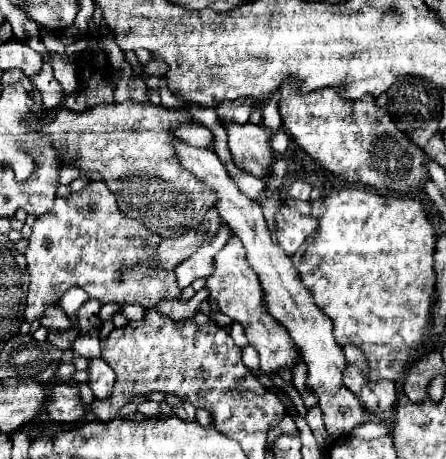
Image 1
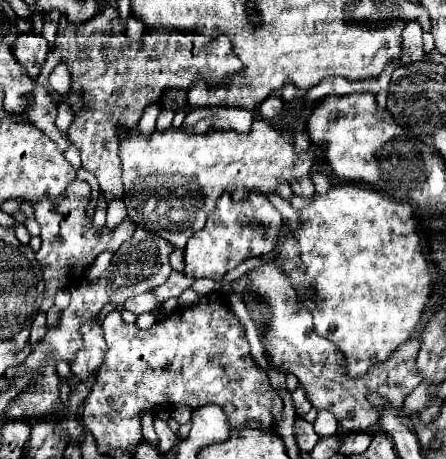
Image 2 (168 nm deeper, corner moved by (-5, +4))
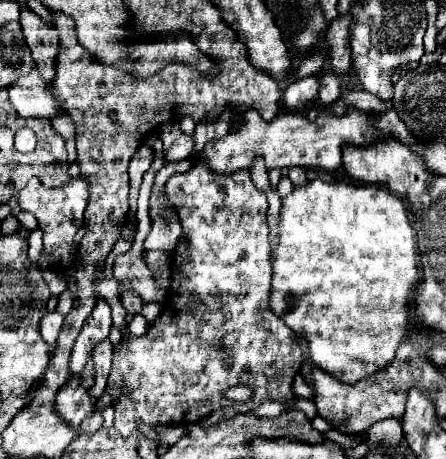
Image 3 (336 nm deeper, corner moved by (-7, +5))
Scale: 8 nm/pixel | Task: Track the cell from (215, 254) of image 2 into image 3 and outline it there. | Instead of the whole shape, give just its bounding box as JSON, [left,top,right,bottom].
[106,166,306,438]

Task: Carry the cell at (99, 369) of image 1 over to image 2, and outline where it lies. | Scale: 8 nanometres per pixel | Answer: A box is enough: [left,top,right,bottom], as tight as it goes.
[70,321,106,381]

